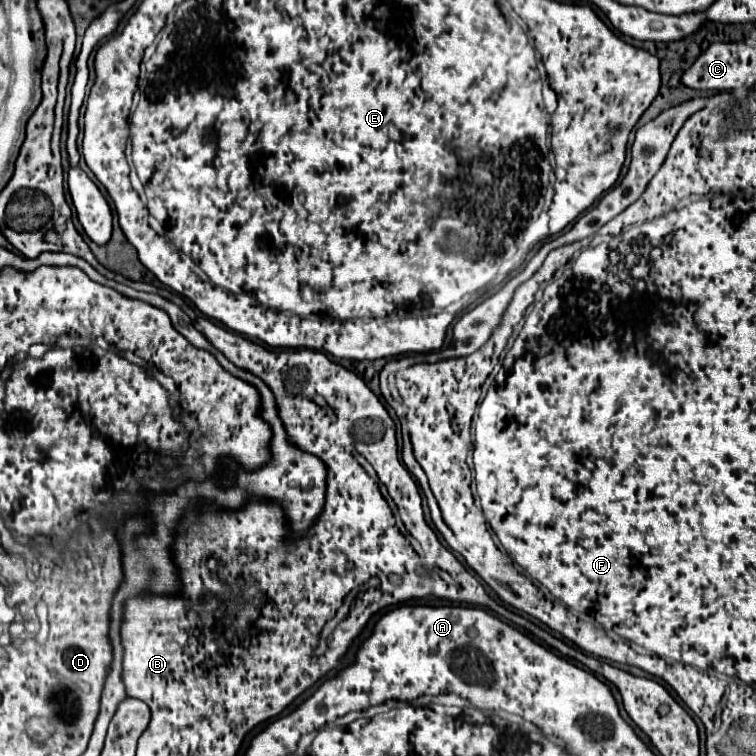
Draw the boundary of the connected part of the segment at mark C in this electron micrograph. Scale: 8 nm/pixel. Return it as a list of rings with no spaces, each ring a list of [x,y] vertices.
[[[717,42],[711,44],[697,60],[695,64],[683,72],[681,84],[693,90],[735,90],[741,88],[747,78],[753,74],[753,64],[751,58],[755,54],[755,48],[745,44],[745,42]]]

